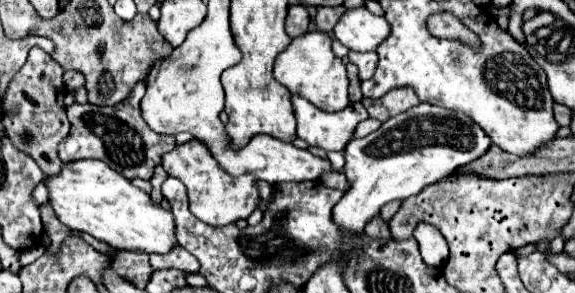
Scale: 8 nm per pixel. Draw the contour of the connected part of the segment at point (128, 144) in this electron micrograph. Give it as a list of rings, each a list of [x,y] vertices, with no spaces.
[[[139,80],[131,90],[131,96],[115,106],[93,106],[93,104],[71,104],[67,116],[71,122],[69,136],[59,144],[59,158],[63,162],[97,158],[107,162],[113,170],[133,178],[149,180],[155,166],[161,164],[161,156],[175,148],[175,136],[153,132],[141,116],[141,98],[145,94],[145,80]]]

